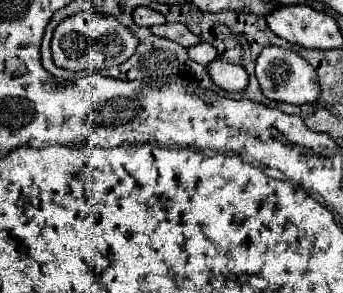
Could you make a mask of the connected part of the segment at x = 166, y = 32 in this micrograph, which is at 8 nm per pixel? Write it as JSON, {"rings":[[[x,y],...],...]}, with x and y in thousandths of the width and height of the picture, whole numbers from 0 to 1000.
{"rings":[[[484,75],[472,89],[443,89],[437,96],[443,116],[466,123],[466,130],[484,130],[484,137],[501,137],[536,164],[554,164],[554,157],[571,157],[583,150],[583,130],[571,116],[560,116],[536,82],[525,75]]]}

